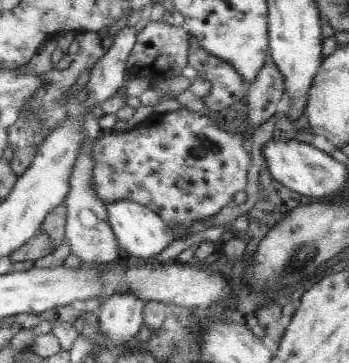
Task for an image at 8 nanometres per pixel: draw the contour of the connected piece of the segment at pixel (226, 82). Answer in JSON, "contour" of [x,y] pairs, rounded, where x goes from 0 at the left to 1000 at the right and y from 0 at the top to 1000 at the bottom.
{"contour":[[[553,99],[544,102],[539,179],[564,196],[559,215],[605,223],[599,259],[579,267],[596,311],[630,309],[702,273],[708,231],[679,193],[656,171],[590,143]]]}

